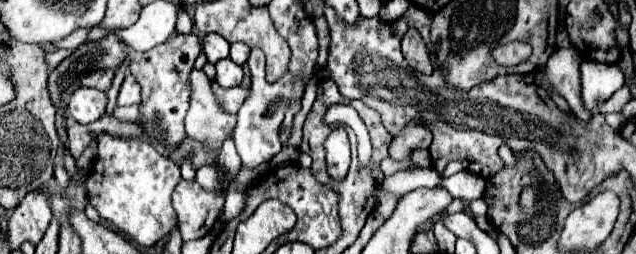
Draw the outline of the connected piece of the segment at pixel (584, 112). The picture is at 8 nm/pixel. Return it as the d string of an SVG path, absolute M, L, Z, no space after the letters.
M557 48L545 64L543 76L551 86L567 100L573 114L581 120L589 120L595 108L585 108L581 98L580 61L574 48Z

